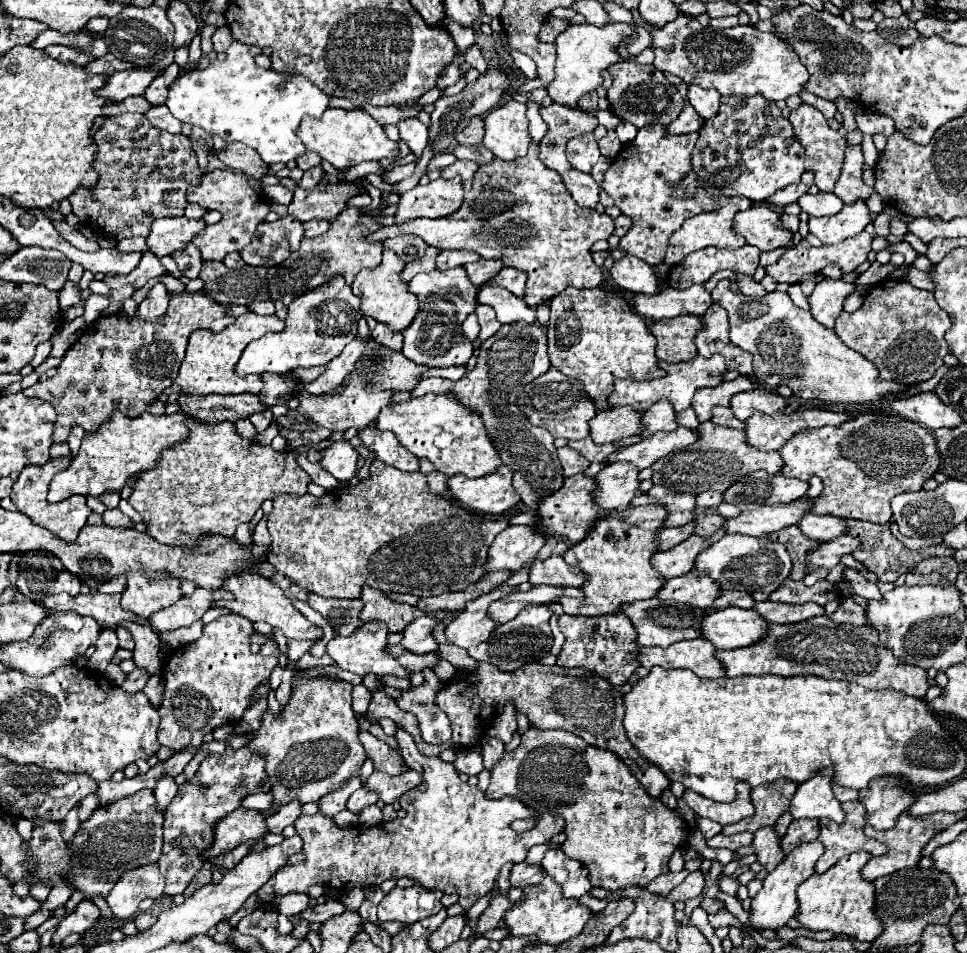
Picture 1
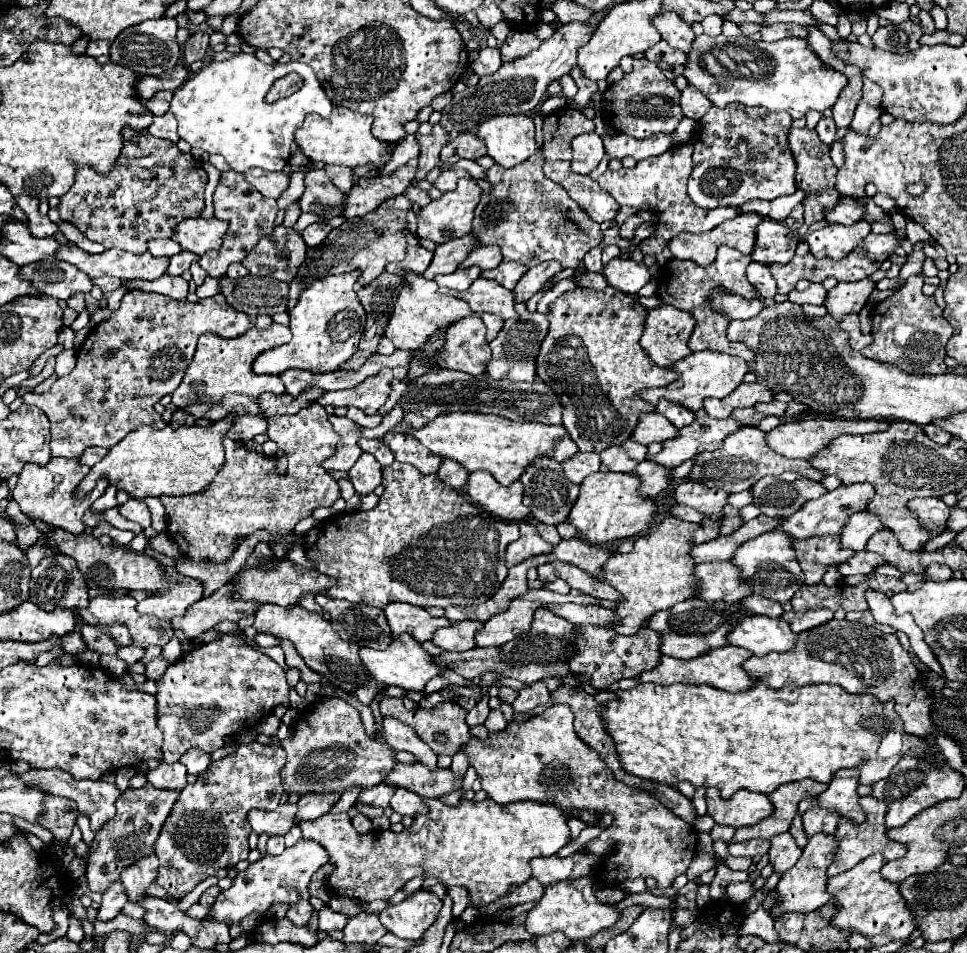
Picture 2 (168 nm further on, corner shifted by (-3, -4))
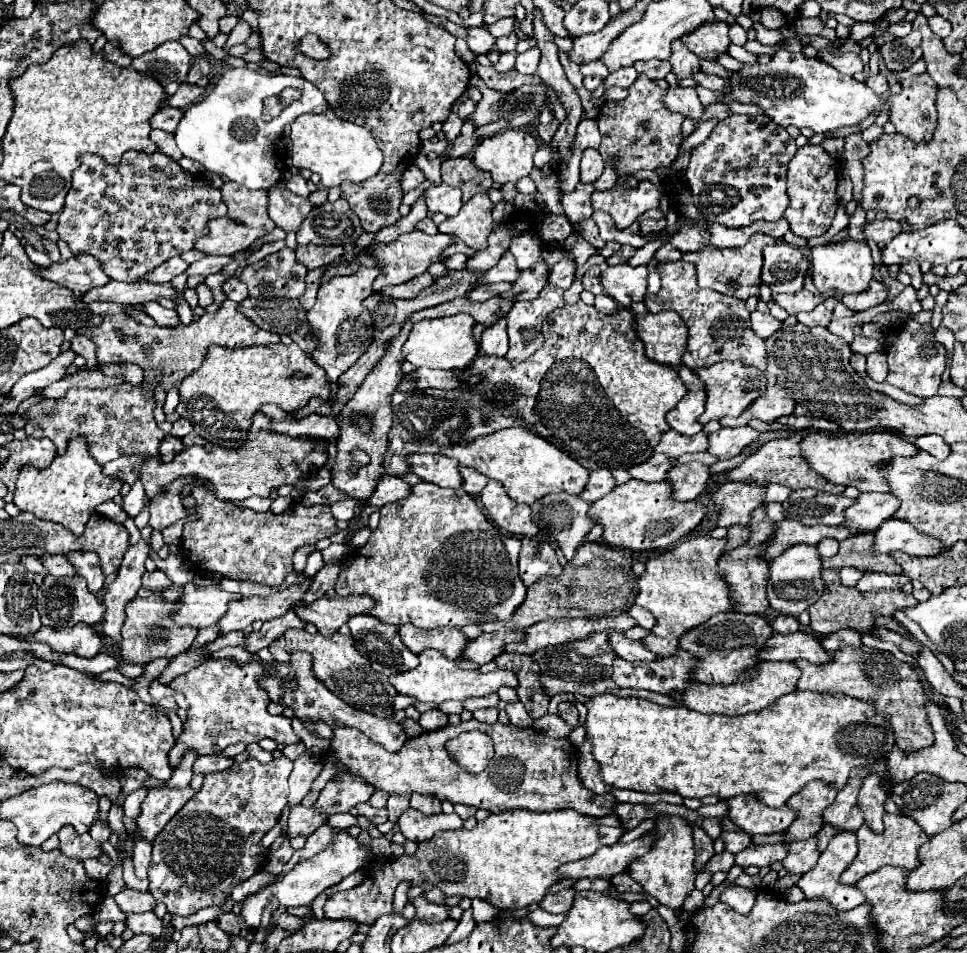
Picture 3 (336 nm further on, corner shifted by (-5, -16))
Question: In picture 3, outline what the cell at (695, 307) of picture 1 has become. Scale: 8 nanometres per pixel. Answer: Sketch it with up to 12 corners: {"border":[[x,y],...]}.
{"border":[[751,314],[751,328],[761,338],[773,336],[783,322],[771,314]]}

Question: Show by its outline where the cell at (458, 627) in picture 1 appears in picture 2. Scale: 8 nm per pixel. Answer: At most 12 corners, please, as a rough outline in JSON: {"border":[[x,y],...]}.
{"border":[[547,588],[529,590],[491,616],[477,646],[501,646],[529,630],[543,604],[597,604],[595,598]]}

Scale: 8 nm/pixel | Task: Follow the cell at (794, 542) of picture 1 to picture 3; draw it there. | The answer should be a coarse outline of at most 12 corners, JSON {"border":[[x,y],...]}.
{"border":[[873,534],[841,542],[823,568],[855,566],[863,572],[901,574],[889,554],[871,556]]}

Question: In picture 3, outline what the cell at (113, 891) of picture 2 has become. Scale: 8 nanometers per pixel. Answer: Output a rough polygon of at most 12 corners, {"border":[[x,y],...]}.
{"border":[[131,888],[115,896],[121,912],[149,912],[157,906],[151,892]]}

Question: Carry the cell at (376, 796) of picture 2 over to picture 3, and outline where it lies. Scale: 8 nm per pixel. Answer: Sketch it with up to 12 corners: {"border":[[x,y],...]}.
{"border":[[393,794],[387,802],[389,820],[397,822],[409,808],[409,798]]}

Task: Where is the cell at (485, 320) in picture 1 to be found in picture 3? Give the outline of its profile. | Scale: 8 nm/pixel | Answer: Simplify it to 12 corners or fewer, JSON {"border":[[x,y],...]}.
{"border":[[505,318],[481,334],[487,356],[505,356],[509,350]]}

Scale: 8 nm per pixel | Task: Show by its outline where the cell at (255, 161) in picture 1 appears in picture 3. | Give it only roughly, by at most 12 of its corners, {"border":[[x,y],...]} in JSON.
{"border":[[269,190],[269,218],[297,232],[315,208],[291,190]]}

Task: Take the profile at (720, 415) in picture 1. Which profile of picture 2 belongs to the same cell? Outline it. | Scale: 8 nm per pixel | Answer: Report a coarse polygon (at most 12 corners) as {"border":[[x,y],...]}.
{"border":[[737,408],[731,418],[743,426],[759,426],[763,416],[753,408]]}

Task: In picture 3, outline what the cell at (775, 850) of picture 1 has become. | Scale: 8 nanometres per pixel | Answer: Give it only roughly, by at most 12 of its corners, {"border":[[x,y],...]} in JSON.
{"border":[[817,838],[795,840],[783,866],[805,874],[819,860]]}

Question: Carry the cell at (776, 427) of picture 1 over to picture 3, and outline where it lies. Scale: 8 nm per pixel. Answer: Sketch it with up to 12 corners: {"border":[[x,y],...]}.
{"border":[[813,432],[803,458],[831,484],[889,492],[879,464],[919,448],[891,432]]}

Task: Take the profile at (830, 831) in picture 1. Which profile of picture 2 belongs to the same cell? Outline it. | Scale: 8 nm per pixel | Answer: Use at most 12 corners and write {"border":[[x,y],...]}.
{"border":[[871,796],[859,800],[867,820],[839,820],[839,846],[827,876],[851,870],[863,858],[897,860],[905,844],[889,840],[887,806]]}

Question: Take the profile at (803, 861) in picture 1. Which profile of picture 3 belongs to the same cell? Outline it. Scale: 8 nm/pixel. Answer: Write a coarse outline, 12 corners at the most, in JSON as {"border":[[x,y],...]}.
{"border":[[837,834],[799,888],[837,910],[863,904],[859,888],[839,882],[857,856],[857,836]]}

